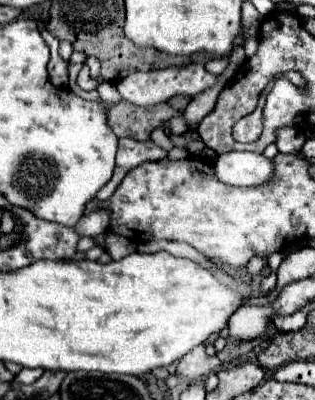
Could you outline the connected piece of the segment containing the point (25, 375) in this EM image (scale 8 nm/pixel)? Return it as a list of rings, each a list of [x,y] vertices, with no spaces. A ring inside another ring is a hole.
[[[22,368],[20,370],[20,374],[16,376],[16,384],[22,384],[22,382],[34,382],[34,380],[38,380],[40,376],[42,376],[42,368],[34,368],[34,370],[30,370],[30,368]]]

